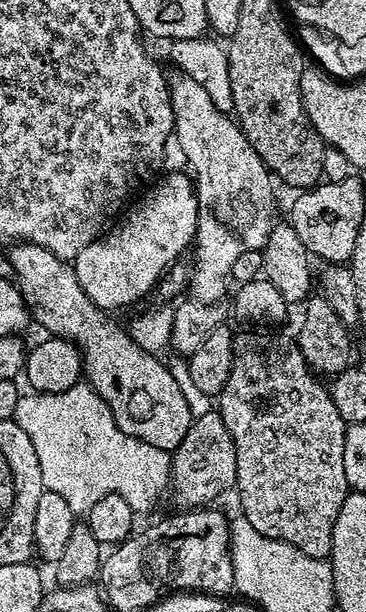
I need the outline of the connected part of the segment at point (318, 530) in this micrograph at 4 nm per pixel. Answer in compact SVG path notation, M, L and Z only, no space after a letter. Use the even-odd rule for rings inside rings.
M248 330L252 332L239 332L233 335L234 362L230 366L230 378L226 378L226 386L221 390L218 397L218 411L222 422L226 422L226 430L230 430L230 438L234 438L234 450L236 451L236 487L235 495L240 495L240 508L243 519L271 540L281 540L306 554L310 558L328 560L332 554L334 542L334 522L338 522L338 510L342 510L342 502L346 502L350 491L346 482L346 469L342 462L342 450L346 442L346 425L342 414L338 414L338 406L334 406L332 393L327 387L324 388L319 379L314 375L308 363L302 358L300 348L291 339L279 340L276 336L267 336L264 330Z

